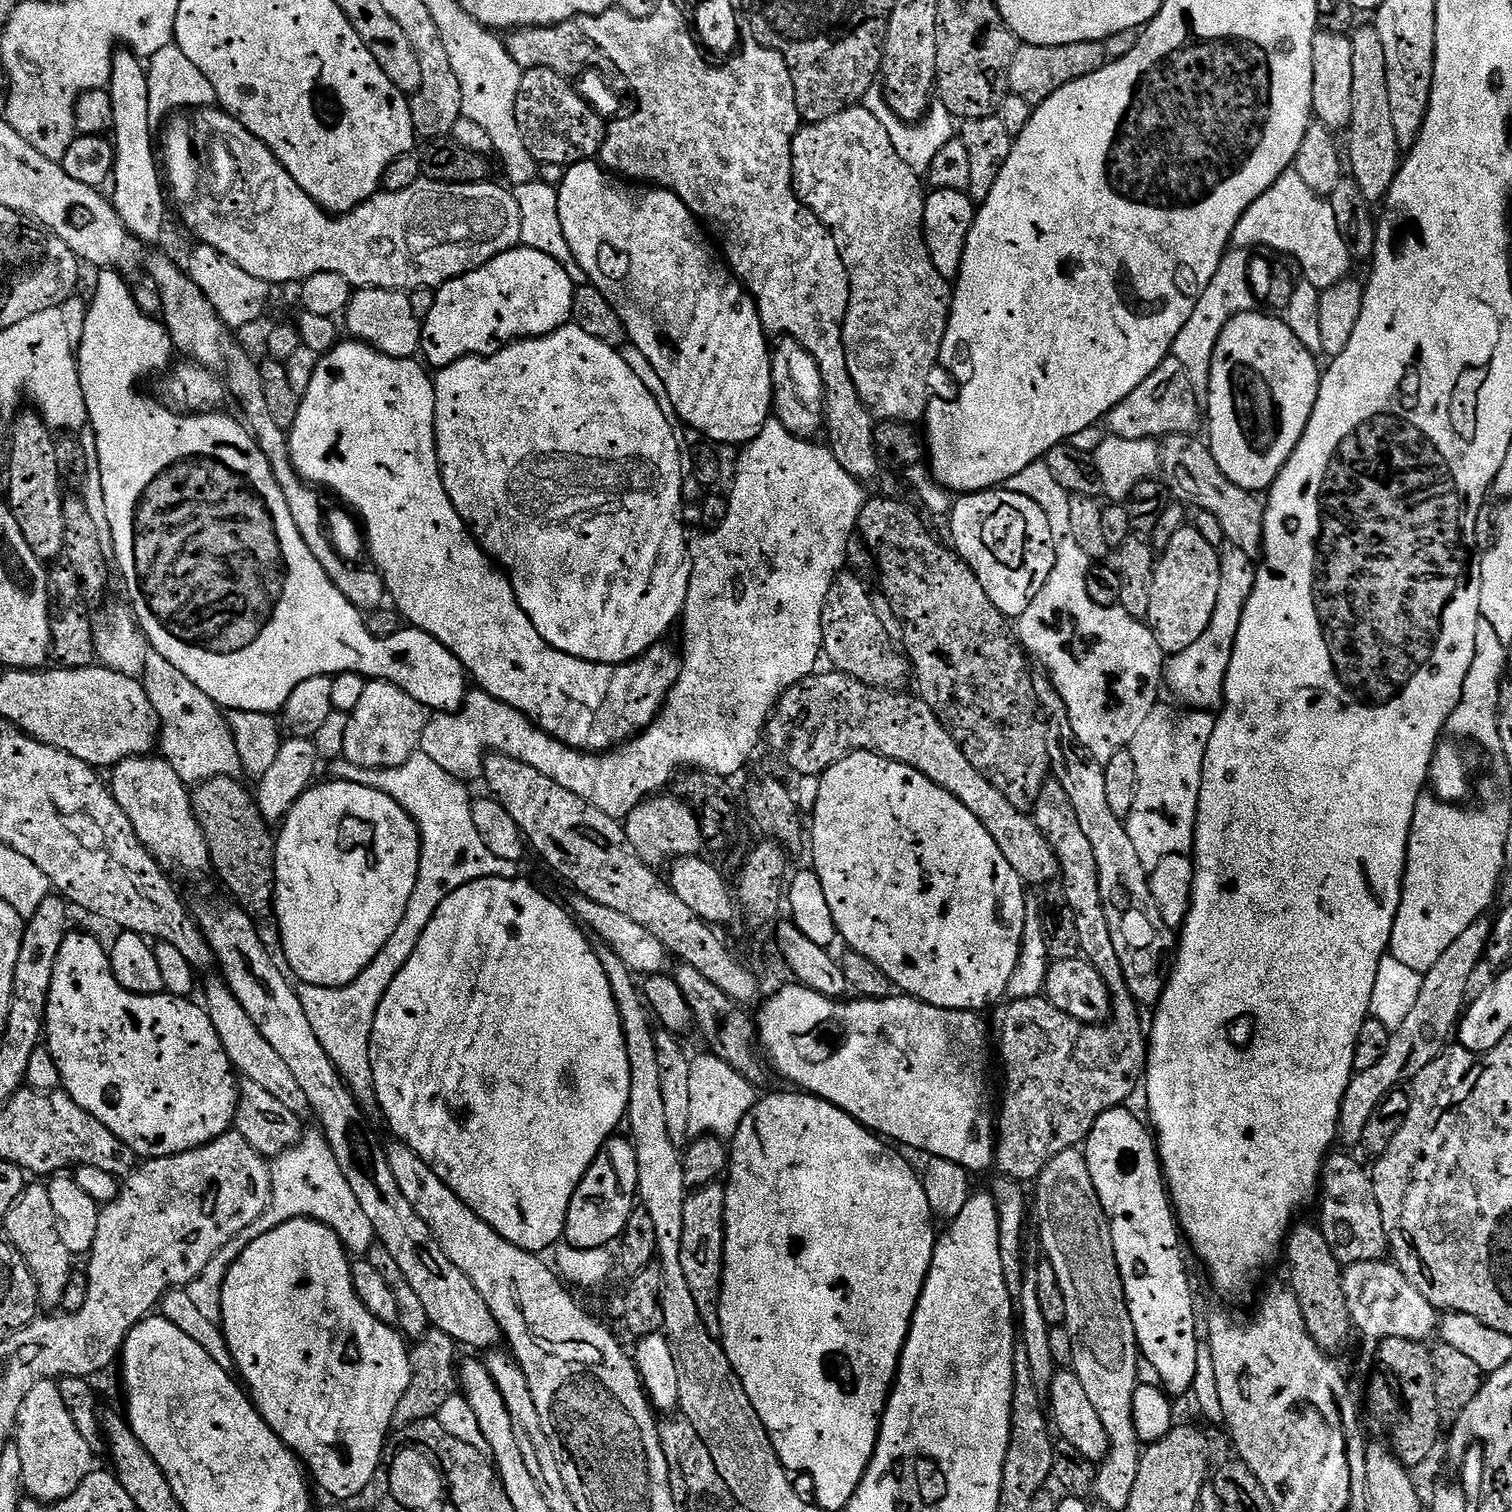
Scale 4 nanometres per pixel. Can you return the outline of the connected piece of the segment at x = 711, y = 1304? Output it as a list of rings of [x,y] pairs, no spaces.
[[[717,1182],[695,1189],[682,1214],[682,1270],[690,1282],[690,1294],[698,1302],[698,1314],[709,1326],[720,1322],[720,1291],[724,1281],[724,1223],[726,1222],[725,1185]]]

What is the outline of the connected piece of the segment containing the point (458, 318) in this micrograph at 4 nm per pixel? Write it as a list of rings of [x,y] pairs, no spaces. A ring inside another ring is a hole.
[[[517,246],[509,252],[498,254],[480,268],[446,282],[441,288],[435,289],[433,309],[422,321],[420,352],[423,359],[433,369],[439,370],[467,356],[494,356],[501,348],[518,340],[549,336],[571,321],[572,303],[577,290],[577,285],[572,284],[572,277],[571,271],[548,254]]]

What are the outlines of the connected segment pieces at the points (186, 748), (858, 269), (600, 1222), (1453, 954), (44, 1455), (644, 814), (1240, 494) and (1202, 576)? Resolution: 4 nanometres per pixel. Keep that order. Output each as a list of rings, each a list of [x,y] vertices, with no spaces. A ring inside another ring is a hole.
[[[146,654],[143,686],[148,692],[156,717],[160,719],[162,756],[174,766],[178,778],[189,786],[207,784],[210,780],[232,778],[241,771],[238,746],[228,725],[228,717],[178,666],[170,666],[162,654]],[[164,748],[164,752],[163,752]]]
[[[853,106],[846,110],[842,110],[842,114],[834,114],[834,118],[826,118],[826,122],[804,124],[800,131],[797,132],[796,136],[792,139],[792,188],[795,190],[797,198],[827,226],[829,234],[832,235],[834,242],[838,246],[838,254],[842,254],[842,262],[846,266],[846,274],[850,278],[850,302],[848,303],[846,318],[844,319],[844,349],[846,350],[846,366],[850,370],[850,378],[854,382],[854,386],[858,390],[862,402],[877,421],[897,420],[903,424],[911,424],[913,426],[919,425],[921,421],[923,421],[924,415],[928,413],[928,401],[930,399],[930,393],[928,393],[928,379],[931,378],[932,371],[937,371],[938,368],[940,347],[944,341],[946,326],[948,325],[948,319],[952,313],[952,294],[954,291],[953,285],[949,280],[942,278],[942,274],[938,274],[938,270],[934,270],[934,262],[930,262],[930,254],[926,250],[926,242],[924,241],[924,198],[926,195],[926,188],[922,183],[921,177],[916,176],[914,170],[910,170],[910,166],[906,166],[906,162],[902,162],[902,158],[898,158],[898,150],[894,150],[894,146],[890,143],[890,134],[886,130],[886,126],[882,126],[882,122],[878,122],[878,118],[874,118],[874,114],[870,114],[868,108]]]
[[[613,1138],[600,1149],[596,1160],[588,1167],[588,1173],[576,1187],[574,1198],[568,1207],[568,1217],[563,1239],[573,1248],[608,1248],[611,1240],[619,1241],[624,1235],[624,1227],[633,1208],[638,1204],[638,1158],[631,1139]]]
[[[1488,918],[1475,920],[1470,926],[1470,930],[1465,930],[1446,949],[1446,954],[1442,954],[1442,958],[1438,958],[1438,962],[1434,962],[1432,969],[1423,973],[1420,981],[1418,1002],[1414,1006],[1414,1010],[1410,1010],[1410,1014],[1406,1016],[1402,1022],[1402,1026],[1395,1029],[1394,1034],[1390,1038],[1388,1052],[1382,1054],[1382,1062],[1378,1062],[1378,1066],[1374,1066],[1370,1070],[1356,1072],[1353,1075],[1352,1082],[1346,1092],[1346,1098],[1342,1104],[1342,1110],[1340,1111],[1339,1133],[1342,1135],[1342,1140],[1345,1140],[1346,1143],[1359,1145],[1364,1138],[1366,1122],[1370,1122],[1370,1114],[1374,1114],[1374,1110],[1378,1110],[1381,1102],[1390,1093],[1404,1086],[1407,1080],[1408,1083],[1415,1081],[1416,1076],[1422,1074],[1422,1070],[1426,1070],[1426,1066],[1430,1066],[1430,1062],[1434,1062],[1439,1056],[1444,1055],[1446,1049],[1449,1047],[1448,1039],[1451,1036],[1453,1039],[1454,1033],[1457,1031],[1460,1023],[1460,1017],[1464,1015],[1466,1005],[1469,1003],[1466,986],[1470,986],[1470,978],[1473,976],[1475,968],[1479,964],[1485,963],[1490,934],[1492,933],[1492,923],[1493,921]]]
[[[43,1380],[22,1402],[20,1419],[14,1429],[14,1442],[22,1454],[24,1487],[31,1499],[54,1504],[74,1494],[94,1470],[94,1448],[79,1434],[70,1410],[62,1402],[57,1385]]]
[[[668,794],[643,800],[641,804],[634,806],[628,819],[623,821],[624,833],[626,838],[630,838],[630,846],[634,846],[641,858],[653,866],[660,866],[663,860],[672,862],[684,856],[697,855],[705,847],[700,819],[692,805],[684,803],[675,795],[664,795]]]
[[[1196,434],[1163,437],[1160,444],[1160,469],[1169,493],[1176,495],[1177,492],[1176,496],[1192,508],[1194,506],[1196,510],[1214,514],[1222,526],[1227,543],[1246,550],[1248,556],[1259,557],[1264,546],[1265,501],[1257,493],[1242,490],[1242,486],[1230,482],[1230,478],[1222,474],[1218,462],[1214,462],[1211,448],[1198,437]]]
[[[1185,526],[1178,530],[1170,541],[1170,546],[1159,553],[1154,574],[1154,586],[1150,590],[1150,610],[1146,623],[1152,629],[1158,646],[1166,654],[1186,650],[1186,646],[1194,646],[1202,634],[1210,626],[1210,618],[1214,618],[1214,608],[1218,606],[1218,584],[1222,582],[1220,573],[1220,554],[1218,548],[1211,545],[1195,526]]]

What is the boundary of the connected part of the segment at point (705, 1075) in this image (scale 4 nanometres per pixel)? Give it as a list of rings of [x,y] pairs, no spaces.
[[[702,1052],[691,1059],[690,1068],[690,1130],[689,1137],[702,1135],[716,1136],[731,1140],[736,1136],[738,1126],[745,1120],[746,1114],[753,1109],[758,1099],[755,1085],[742,1078],[732,1066],[727,1066],[716,1055]]]

